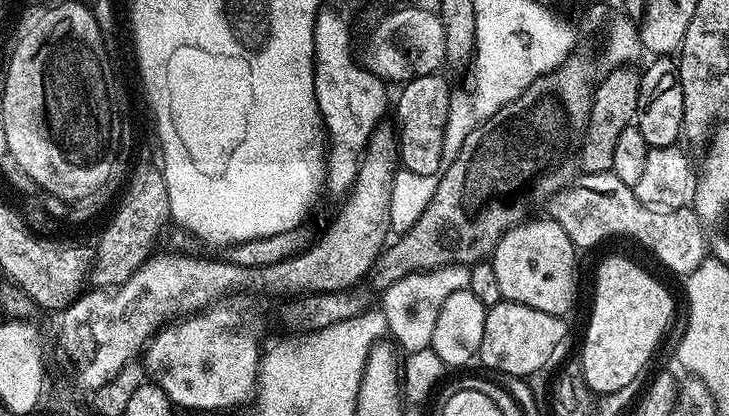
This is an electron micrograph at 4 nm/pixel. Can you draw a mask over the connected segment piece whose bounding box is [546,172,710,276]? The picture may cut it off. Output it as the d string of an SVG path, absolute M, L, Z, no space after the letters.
M613 172L581 175L548 201L546 212L566 230L577 249L592 248L611 236L629 236L650 250L670 271L681 276L696 270L710 254L707 231L693 207L668 212L650 208L638 201L633 185L622 182Z

